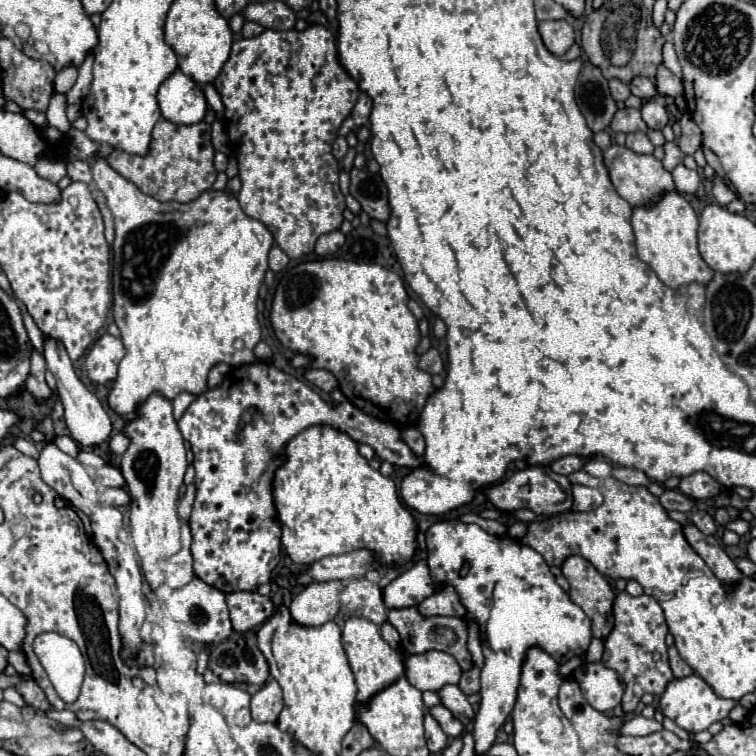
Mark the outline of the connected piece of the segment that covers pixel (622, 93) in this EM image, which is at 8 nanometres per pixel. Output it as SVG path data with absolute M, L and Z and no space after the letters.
M614 78L614 80L610 80L610 94L614 96L616 102L624 102L630 96L630 86Z

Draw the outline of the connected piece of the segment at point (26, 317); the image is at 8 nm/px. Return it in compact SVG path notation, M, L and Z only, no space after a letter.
M20 304L20 312L22 312L22 320L24 320L24 326L26 326L26 332L28 332L28 338L30 338L32 346L34 346L36 350L42 352L42 344L44 344L44 340L42 340L42 332L40 332L40 328L34 324L34 318L26 312L24 304Z

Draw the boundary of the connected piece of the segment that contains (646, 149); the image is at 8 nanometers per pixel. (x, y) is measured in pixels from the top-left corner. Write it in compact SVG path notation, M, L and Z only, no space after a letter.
M636 132L636 134L628 134L626 138L626 148L638 152L638 154L652 154L654 152L654 146L650 144L648 136L642 134L642 132Z

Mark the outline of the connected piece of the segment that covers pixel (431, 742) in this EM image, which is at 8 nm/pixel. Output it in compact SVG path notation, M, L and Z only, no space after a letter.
M430 712L424 714L424 730L426 730L426 740L430 752L442 752L446 748L446 734L442 732L440 724L432 718Z

